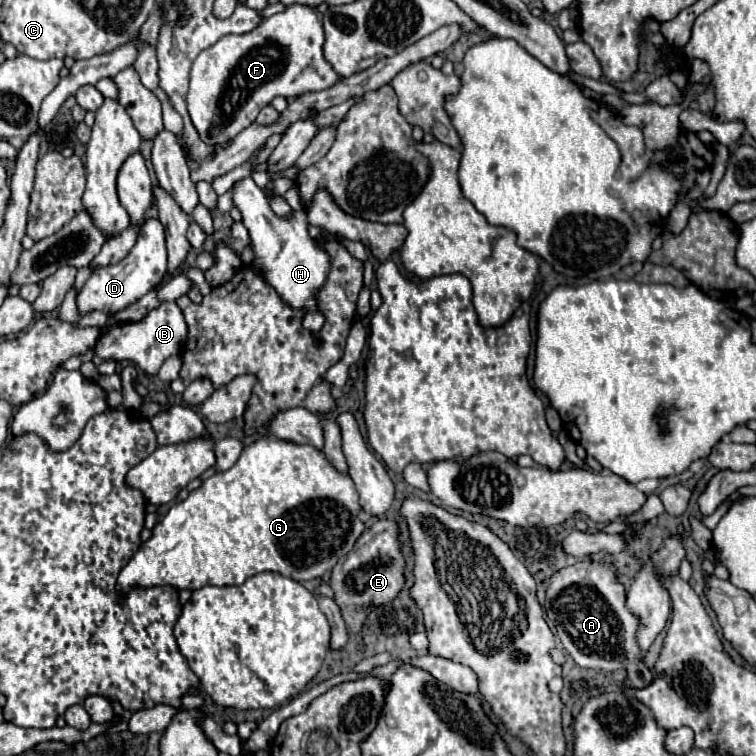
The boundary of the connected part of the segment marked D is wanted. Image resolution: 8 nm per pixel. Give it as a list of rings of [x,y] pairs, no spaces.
[[[145,220],[141,224],[137,244],[121,262],[93,270],[93,274],[77,294],[77,310],[83,316],[93,310],[99,310],[105,314],[117,314],[129,308],[131,304],[135,304],[147,292],[155,290],[163,274],[167,272],[167,248],[165,248],[163,234],[165,234],[165,228],[161,226],[159,220]]]

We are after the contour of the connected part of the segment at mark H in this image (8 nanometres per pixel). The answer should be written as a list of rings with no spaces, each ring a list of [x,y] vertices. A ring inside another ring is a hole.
[[[243,178],[235,184],[233,202],[239,208],[243,224],[251,236],[253,260],[249,262],[249,266],[257,268],[257,272],[263,274],[265,282],[275,288],[275,292],[287,306],[305,312],[303,326],[311,332],[313,338],[317,338],[325,324],[325,316],[319,308],[317,294],[327,282],[331,256],[321,244],[317,244],[309,236],[307,214],[303,210],[293,210],[289,216],[277,216],[271,210],[265,192],[253,182],[253,178]]]

